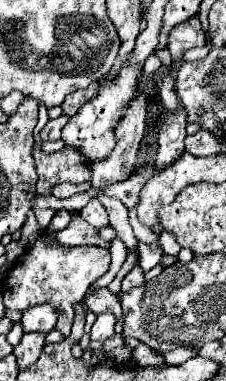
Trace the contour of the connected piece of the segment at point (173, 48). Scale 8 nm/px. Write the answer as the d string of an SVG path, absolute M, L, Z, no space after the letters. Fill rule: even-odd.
M198 17L174 27L170 31L170 43L168 43L168 51L172 53L172 61L180 61L182 53L190 47L202 47L204 45L204 35L202 35L202 27Z

